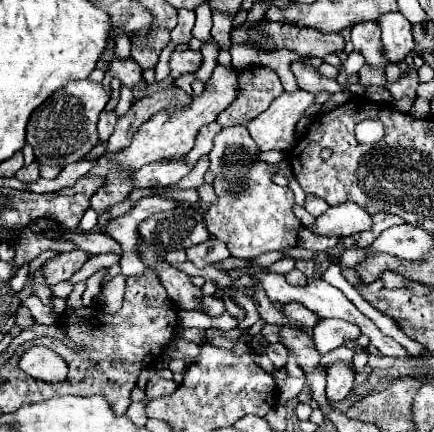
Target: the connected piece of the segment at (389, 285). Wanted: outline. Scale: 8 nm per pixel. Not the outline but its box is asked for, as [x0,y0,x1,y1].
[380,271,408,290]

